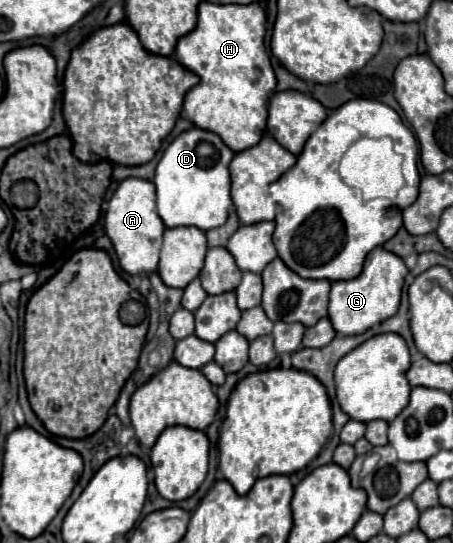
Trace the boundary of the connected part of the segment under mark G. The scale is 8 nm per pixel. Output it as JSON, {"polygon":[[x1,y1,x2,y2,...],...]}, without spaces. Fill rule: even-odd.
{"polygon":[[377,247,365,259,363,273,351,281,335,281,331,285,329,297,329,321,333,329,341,335,359,335,371,329,375,323,381,323,393,317,401,303,401,289,407,275,407,267,401,257,395,253]]}

